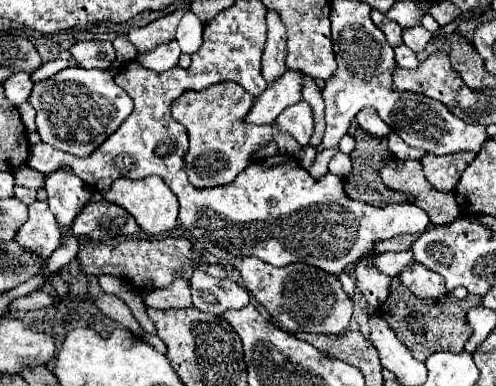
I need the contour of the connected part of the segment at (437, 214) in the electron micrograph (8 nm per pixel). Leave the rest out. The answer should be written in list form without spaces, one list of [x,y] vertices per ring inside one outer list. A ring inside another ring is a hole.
[[[393,159],[381,169],[381,179],[387,187],[407,195],[407,201],[421,207],[433,225],[451,223],[461,215],[453,193],[437,191],[423,175],[419,159]]]

